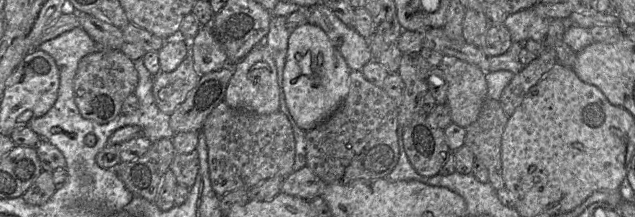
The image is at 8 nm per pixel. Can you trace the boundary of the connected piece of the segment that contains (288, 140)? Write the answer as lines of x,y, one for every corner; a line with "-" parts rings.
226,102
218,104
208,115
201,132
206,137
210,180
216,195
254,187
274,176
287,177
293,172
295,138
292,125
280,110
257,114
235,109

